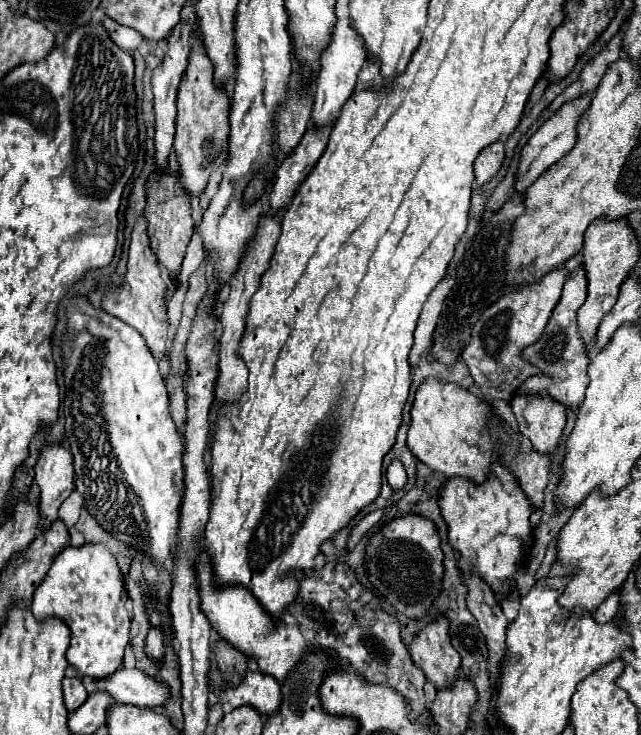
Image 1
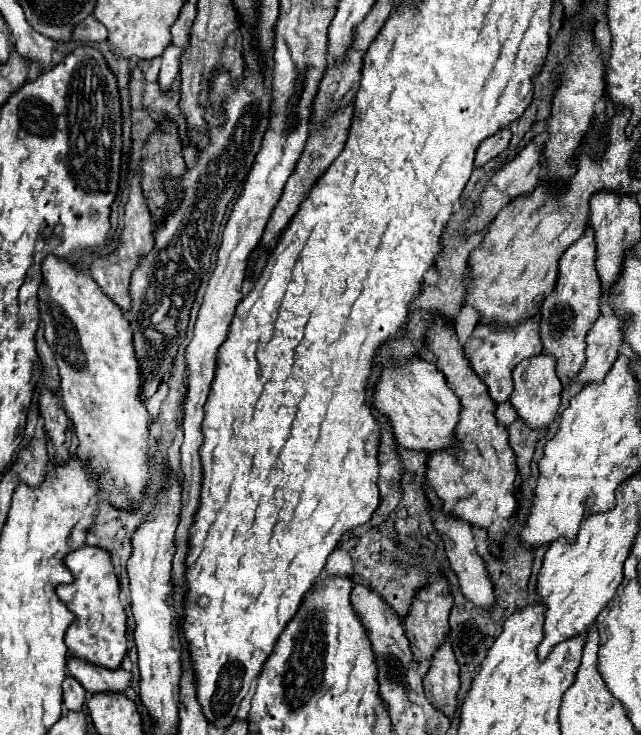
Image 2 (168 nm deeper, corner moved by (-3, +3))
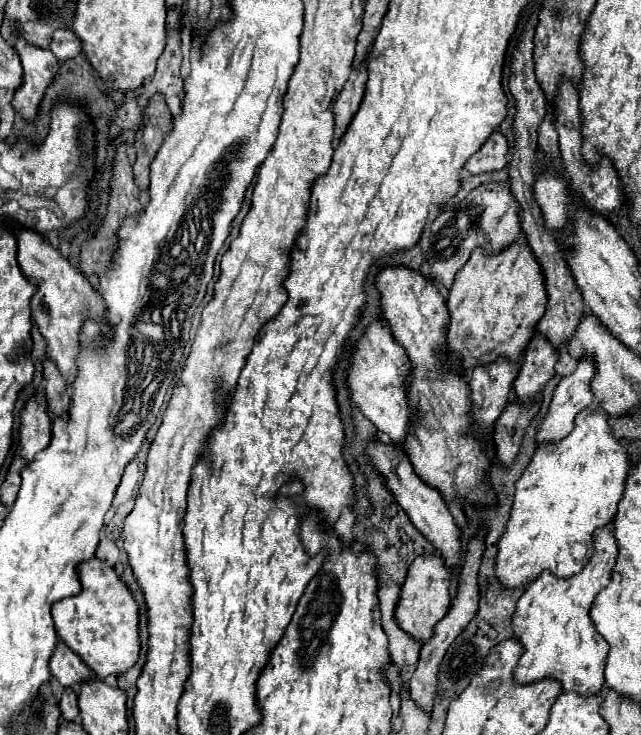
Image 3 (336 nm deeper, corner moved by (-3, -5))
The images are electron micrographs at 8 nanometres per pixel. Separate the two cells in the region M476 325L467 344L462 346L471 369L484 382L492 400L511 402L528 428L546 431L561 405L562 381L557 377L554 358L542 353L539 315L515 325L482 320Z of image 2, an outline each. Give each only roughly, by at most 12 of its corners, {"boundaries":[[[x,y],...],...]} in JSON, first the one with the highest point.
{"boundaries":[[[540,317],[477,322],[464,356],[496,403],[542,354]],[[542,353],[513,370],[509,402],[528,428],[546,431],[562,381]]]}

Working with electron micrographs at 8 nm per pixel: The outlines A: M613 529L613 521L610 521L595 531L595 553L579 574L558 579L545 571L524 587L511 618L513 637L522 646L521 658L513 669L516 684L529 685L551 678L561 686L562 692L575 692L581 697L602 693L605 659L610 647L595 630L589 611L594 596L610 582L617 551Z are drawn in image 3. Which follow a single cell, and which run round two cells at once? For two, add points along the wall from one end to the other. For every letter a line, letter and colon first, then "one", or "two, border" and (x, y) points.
A: one

